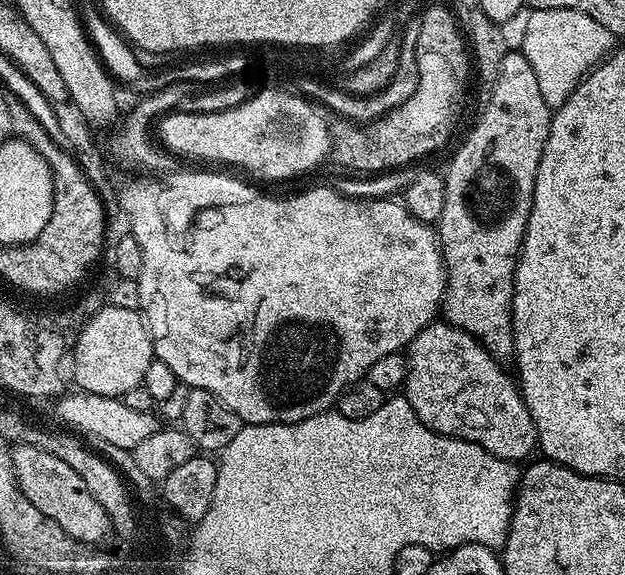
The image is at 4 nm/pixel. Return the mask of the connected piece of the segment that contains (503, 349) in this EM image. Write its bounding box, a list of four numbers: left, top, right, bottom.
[434,50,553,362]

